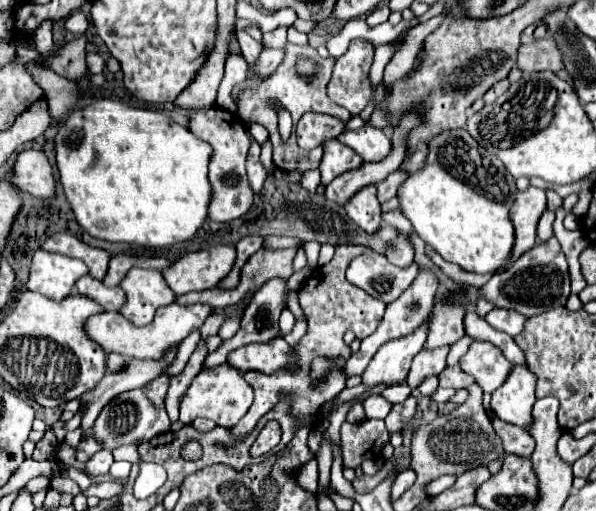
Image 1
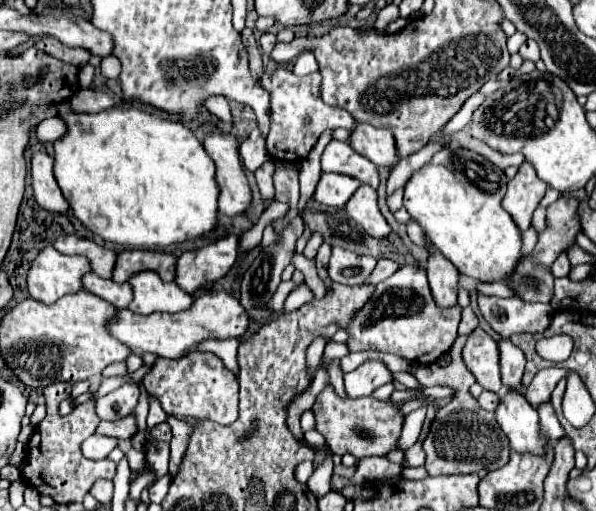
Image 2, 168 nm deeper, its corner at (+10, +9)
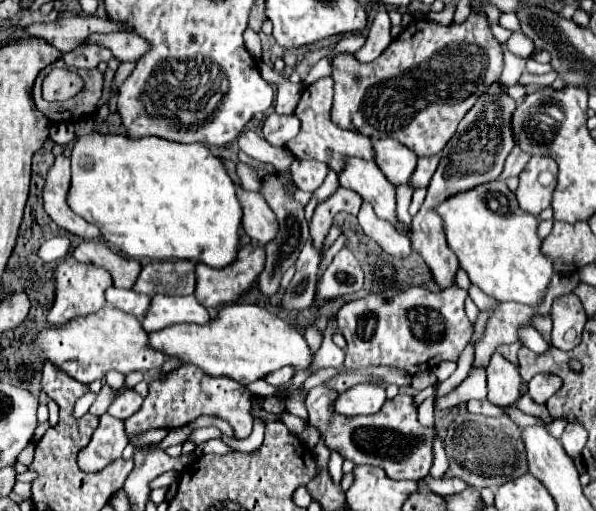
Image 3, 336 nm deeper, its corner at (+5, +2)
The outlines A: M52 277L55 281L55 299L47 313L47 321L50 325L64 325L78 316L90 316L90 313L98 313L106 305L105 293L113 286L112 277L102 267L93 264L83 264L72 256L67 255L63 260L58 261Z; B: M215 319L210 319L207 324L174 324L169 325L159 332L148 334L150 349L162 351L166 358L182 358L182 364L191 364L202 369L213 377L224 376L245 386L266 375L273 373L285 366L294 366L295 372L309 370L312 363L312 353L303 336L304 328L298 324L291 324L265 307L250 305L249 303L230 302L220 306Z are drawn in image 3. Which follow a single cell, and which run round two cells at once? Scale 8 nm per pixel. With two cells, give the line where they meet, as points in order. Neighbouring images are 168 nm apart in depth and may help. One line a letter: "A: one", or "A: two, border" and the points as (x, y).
A: one
B: one

